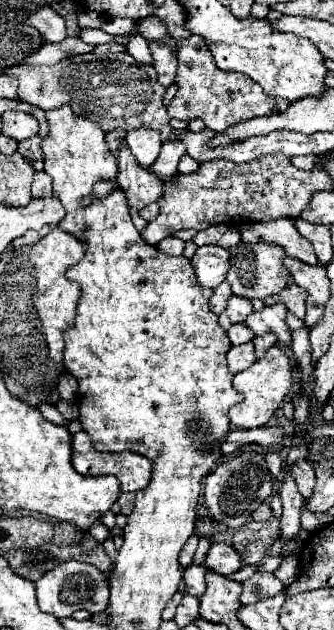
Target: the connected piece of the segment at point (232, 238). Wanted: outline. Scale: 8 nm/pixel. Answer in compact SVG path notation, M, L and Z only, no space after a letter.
M211 224L211 228L205 228L203 232L199 232L193 242L197 246L203 246L203 244L217 244L225 250L229 250L231 246L235 246L237 242L241 242L241 234L235 226L229 226L229 224Z

